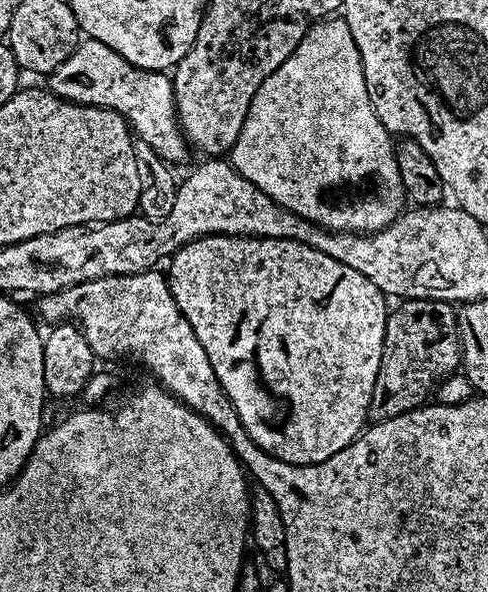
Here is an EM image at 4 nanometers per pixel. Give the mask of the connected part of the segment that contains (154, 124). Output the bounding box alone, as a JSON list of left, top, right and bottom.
[49,37,189,164]

